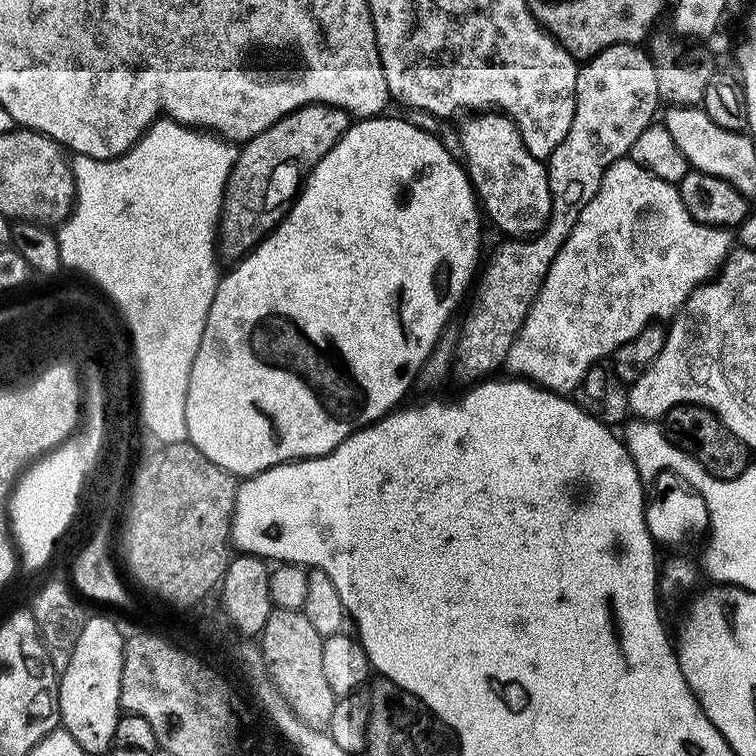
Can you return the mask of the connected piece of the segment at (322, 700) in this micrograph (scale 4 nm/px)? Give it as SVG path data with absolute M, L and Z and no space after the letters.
M273 607L266 618L266 626L258 634L258 641L259 644L266 644L266 658L272 662L270 678L289 702L290 710L300 718L318 718L328 724L338 697L330 690L326 674L322 671L323 639L310 626L306 614L301 610Z

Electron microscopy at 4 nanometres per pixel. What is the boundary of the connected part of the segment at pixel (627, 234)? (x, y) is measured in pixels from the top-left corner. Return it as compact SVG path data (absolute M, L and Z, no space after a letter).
M630 158L614 162L614 166L610 166L610 170L606 170L606 174L602 178L600 193L580 211L580 217L574 230L570 230L570 238L566 238L558 258L554 258L554 262L542 282L542 290L538 290L538 298L530 306L530 314L526 314L526 322L516 333L514 346L510 346L510 354L506 361L507 371L512 371L509 373L516 378L534 378L535 383L550 392L575 393L584 375L591 368L597 367L603 361L600 360L603 356L604 359L611 357L612 352L618 350L618 346L622 346L622 342L630 342L630 338L637 336L649 324L671 321L683 308L694 289L702 284L707 284L723 268L725 260L728 259L734 248L732 236L733 233L727 228L711 228L708 224L703 224L693 218L686 210L677 185L667 184L662 178L642 170L642 166L638 166Z

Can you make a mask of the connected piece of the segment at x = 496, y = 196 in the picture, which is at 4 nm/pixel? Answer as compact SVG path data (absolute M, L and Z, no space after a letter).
M488 110L483 114L472 114L468 121L460 128L460 148L464 151L463 159L467 164L467 174L472 179L472 186L476 190L476 198L483 215L492 219L492 224L508 238L527 238L539 236L540 231L552 213L552 199L550 198L550 182L545 161L534 158L530 150L522 142L522 134L516 129L516 124L509 116L497 114Z

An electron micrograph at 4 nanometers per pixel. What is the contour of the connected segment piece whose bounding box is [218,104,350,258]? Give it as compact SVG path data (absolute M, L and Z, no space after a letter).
M307 104L262 130L262 134L258 134L253 140L243 141L230 170L228 184L224 187L224 206L220 210L218 225L219 247L223 251L225 248L232 258L240 258L251 252L268 233L273 232L291 208L308 173L340 141L349 123L349 113L343 108L335 108L329 104Z

